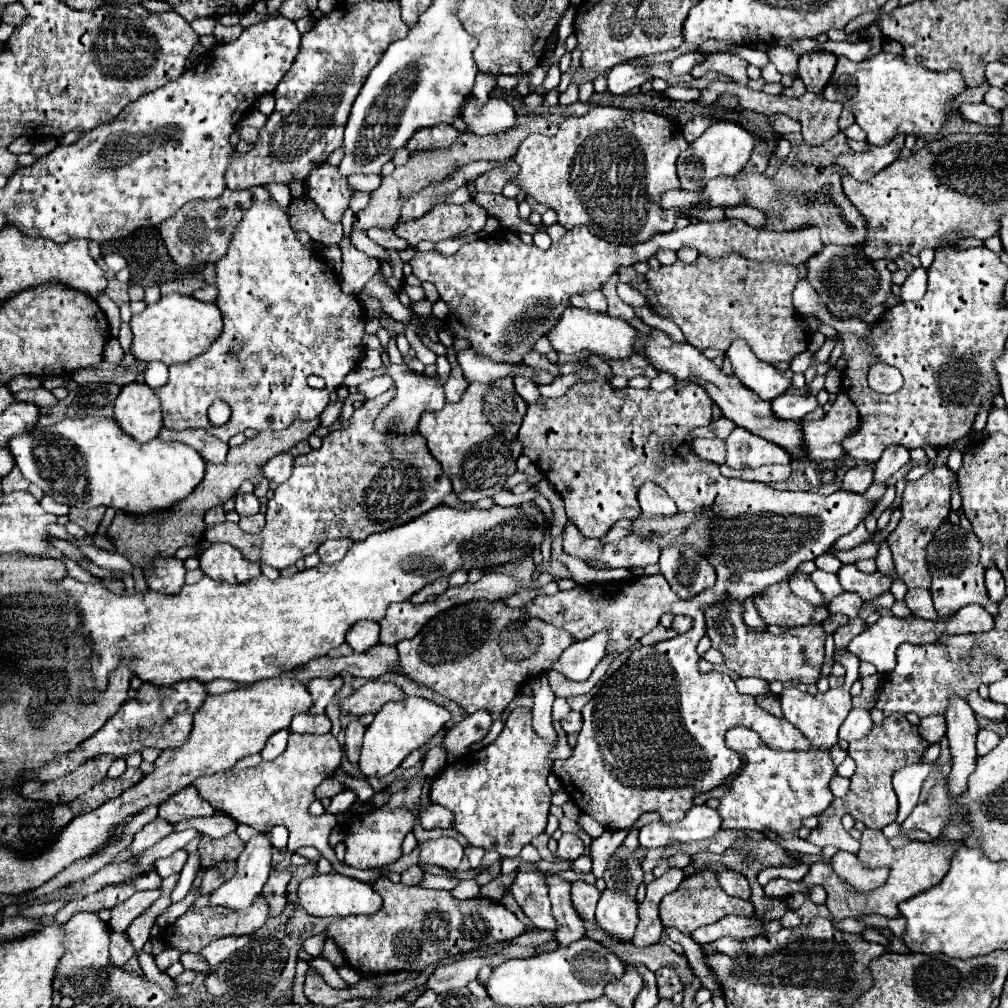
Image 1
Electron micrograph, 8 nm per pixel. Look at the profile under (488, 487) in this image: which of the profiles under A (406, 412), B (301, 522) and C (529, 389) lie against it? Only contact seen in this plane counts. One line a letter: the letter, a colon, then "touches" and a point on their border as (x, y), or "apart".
A: touches (427, 411)
B: touches (436, 459)
C: touches (518, 392)

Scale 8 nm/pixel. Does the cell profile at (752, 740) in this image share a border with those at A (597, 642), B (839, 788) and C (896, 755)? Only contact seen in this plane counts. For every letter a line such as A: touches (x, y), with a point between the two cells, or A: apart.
A: apart
B: touches (830, 786)
C: touches (827, 807)

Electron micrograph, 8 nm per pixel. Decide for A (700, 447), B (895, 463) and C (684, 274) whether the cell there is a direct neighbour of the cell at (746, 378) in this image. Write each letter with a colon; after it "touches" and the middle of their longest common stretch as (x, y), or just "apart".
A: apart
B: apart
C: touches (750, 349)

